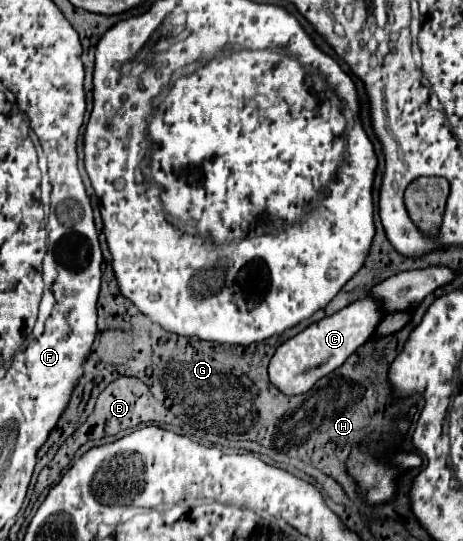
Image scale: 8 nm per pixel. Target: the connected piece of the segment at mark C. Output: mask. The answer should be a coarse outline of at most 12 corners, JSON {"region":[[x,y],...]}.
{"region":[[372,297],[282,343],[268,373],[302,395],[372,337]]}

